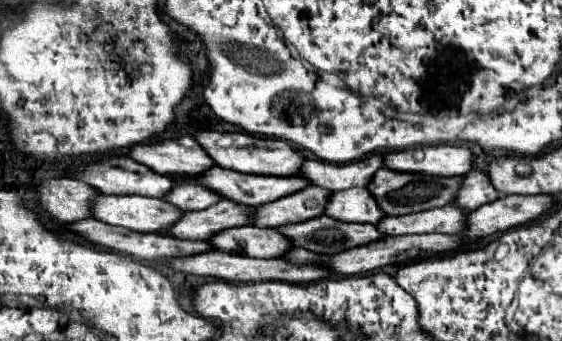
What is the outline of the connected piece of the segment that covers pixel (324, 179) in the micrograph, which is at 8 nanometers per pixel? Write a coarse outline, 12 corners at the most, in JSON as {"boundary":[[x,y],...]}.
{"boundary":[[373,153],[353,163],[305,161],[301,177],[343,191],[367,187],[383,167]]}

